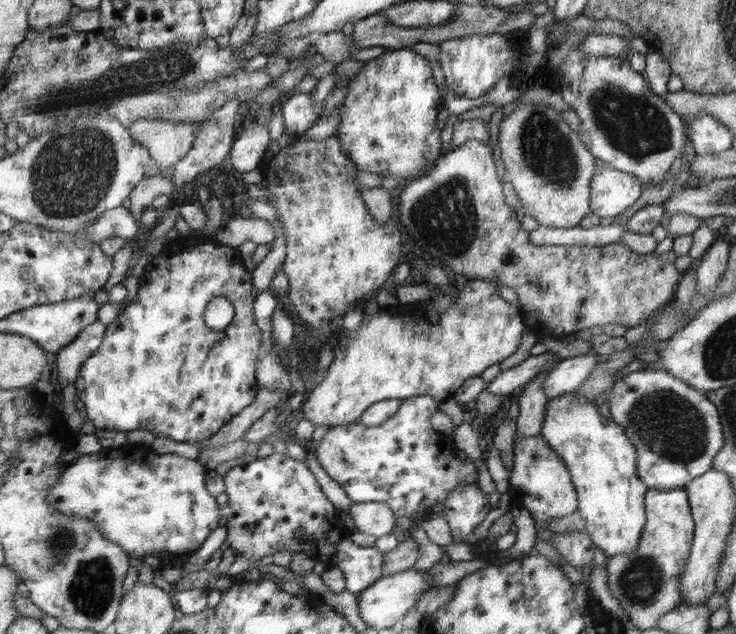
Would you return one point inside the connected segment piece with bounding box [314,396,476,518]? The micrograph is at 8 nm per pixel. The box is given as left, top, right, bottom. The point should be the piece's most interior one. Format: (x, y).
(393, 463)

